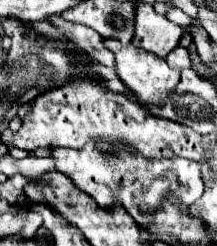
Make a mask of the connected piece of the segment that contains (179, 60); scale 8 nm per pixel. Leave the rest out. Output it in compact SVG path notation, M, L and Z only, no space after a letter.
M182 46L174 48L174 50L166 56L166 62L168 62L172 68L190 68L190 66L192 66L188 50L182 48Z

